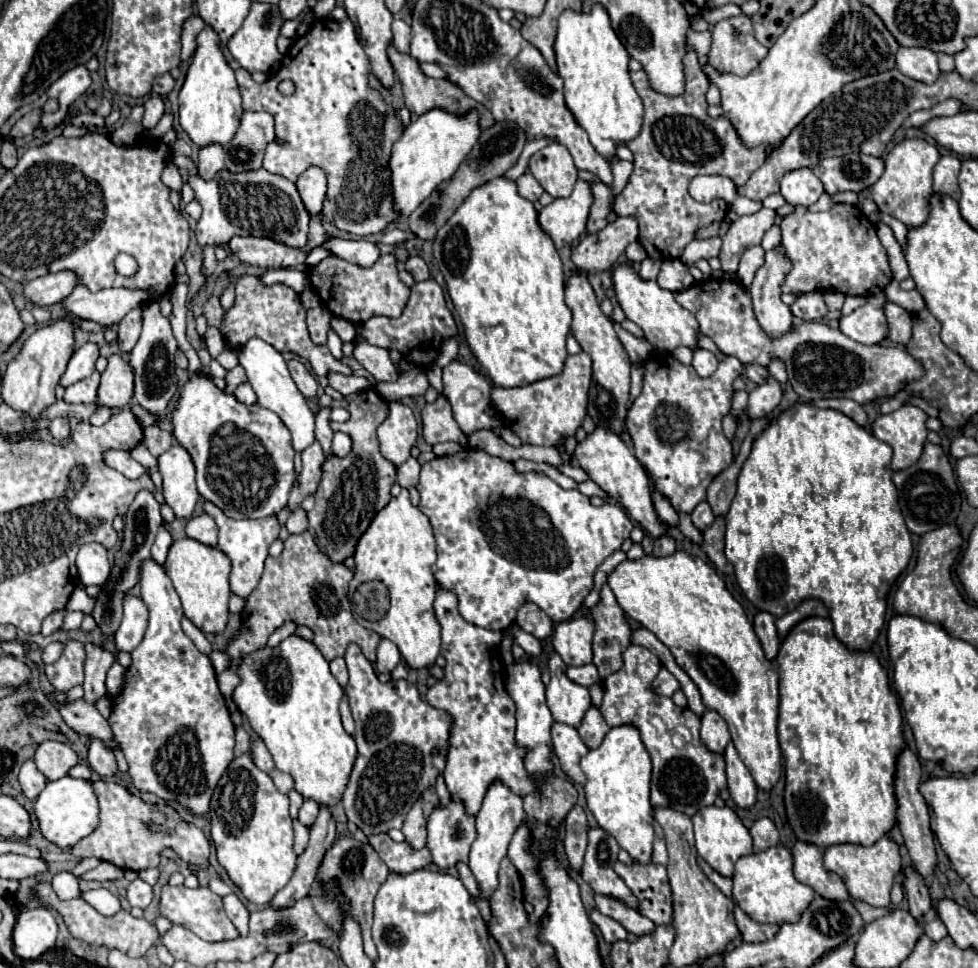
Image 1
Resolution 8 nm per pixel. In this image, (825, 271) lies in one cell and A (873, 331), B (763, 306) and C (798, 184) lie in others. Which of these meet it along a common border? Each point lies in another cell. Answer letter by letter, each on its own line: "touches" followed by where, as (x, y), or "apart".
A: touches (874, 295)
B: touches (791, 265)
C: touches (802, 206)

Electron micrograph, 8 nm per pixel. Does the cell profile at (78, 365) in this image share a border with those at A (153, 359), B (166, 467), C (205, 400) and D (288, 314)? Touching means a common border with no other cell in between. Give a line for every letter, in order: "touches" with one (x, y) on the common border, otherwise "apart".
A: apart
B: apart
C: apart
D: apart

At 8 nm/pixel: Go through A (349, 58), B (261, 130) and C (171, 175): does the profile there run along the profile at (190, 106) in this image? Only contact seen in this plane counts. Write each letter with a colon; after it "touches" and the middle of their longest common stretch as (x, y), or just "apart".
A: touches (239, 91)
B: touches (236, 131)
C: apart

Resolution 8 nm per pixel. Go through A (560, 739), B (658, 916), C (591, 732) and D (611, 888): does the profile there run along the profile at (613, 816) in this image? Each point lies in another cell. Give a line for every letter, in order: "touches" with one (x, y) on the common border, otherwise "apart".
A: touches (582, 769)
B: touches (642, 863)
C: touches (602, 740)
D: touches (611, 835)

